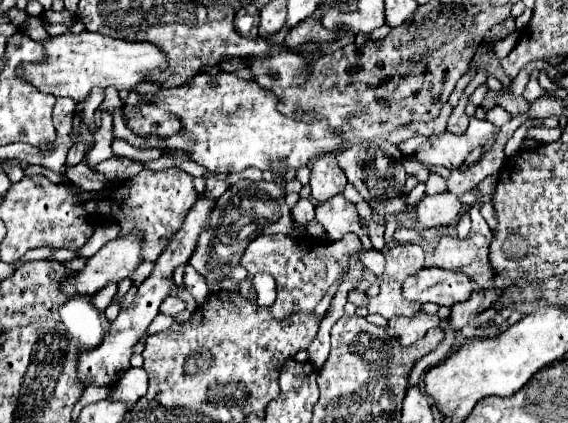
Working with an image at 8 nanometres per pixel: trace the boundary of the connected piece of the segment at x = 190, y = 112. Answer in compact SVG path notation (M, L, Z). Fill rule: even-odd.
M228 72L216 76L196 74L182 86L144 94L142 98L156 106L170 104L170 112L182 124L180 134L164 138L164 152L182 150L210 172L240 172L248 166L274 172L278 172L280 166L296 170L312 164L322 154L336 152L344 146L344 140L336 136L324 120L306 124L288 118L276 110L278 100L272 92Z

